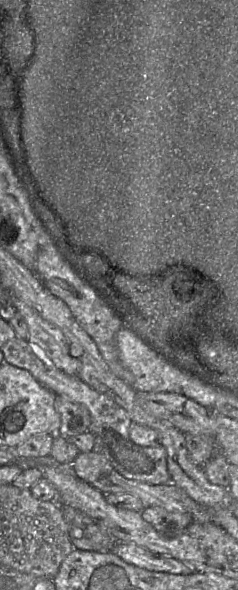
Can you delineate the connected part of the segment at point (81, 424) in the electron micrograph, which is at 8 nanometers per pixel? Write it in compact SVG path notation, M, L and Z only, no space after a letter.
M56 395L55 406L61 417L61 425L58 430L59 436L68 438L89 430L91 416L84 405Z

